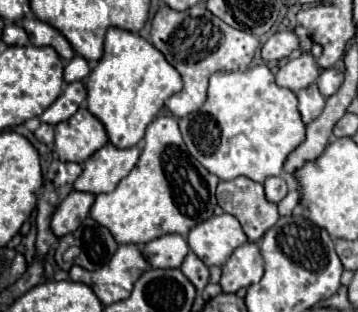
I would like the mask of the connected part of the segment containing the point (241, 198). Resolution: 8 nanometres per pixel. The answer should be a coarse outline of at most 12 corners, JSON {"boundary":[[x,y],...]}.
{"boundary":[[220,182],[216,200],[258,242],[280,216],[262,184]]}

